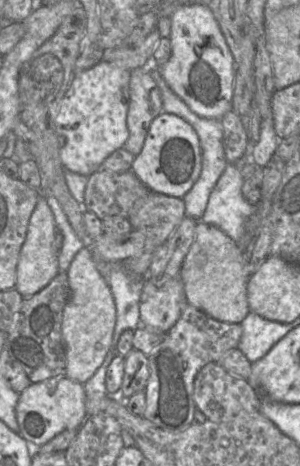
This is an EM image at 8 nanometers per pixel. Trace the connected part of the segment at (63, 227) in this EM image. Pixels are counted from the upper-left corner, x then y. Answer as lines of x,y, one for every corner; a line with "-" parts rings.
53,195
45,199
53,212
56,228
63,235
62,248
58,253
59,272
67,273
73,258
85,247
85,243
75,234
58,200

